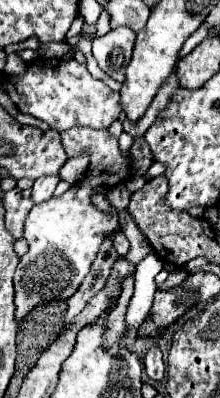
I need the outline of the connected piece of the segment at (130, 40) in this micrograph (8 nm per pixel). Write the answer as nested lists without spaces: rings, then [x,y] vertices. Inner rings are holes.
[[[121,26],[93,40],[93,56],[103,72],[107,72],[113,80],[123,82],[133,46],[135,46],[135,32],[127,26]]]

